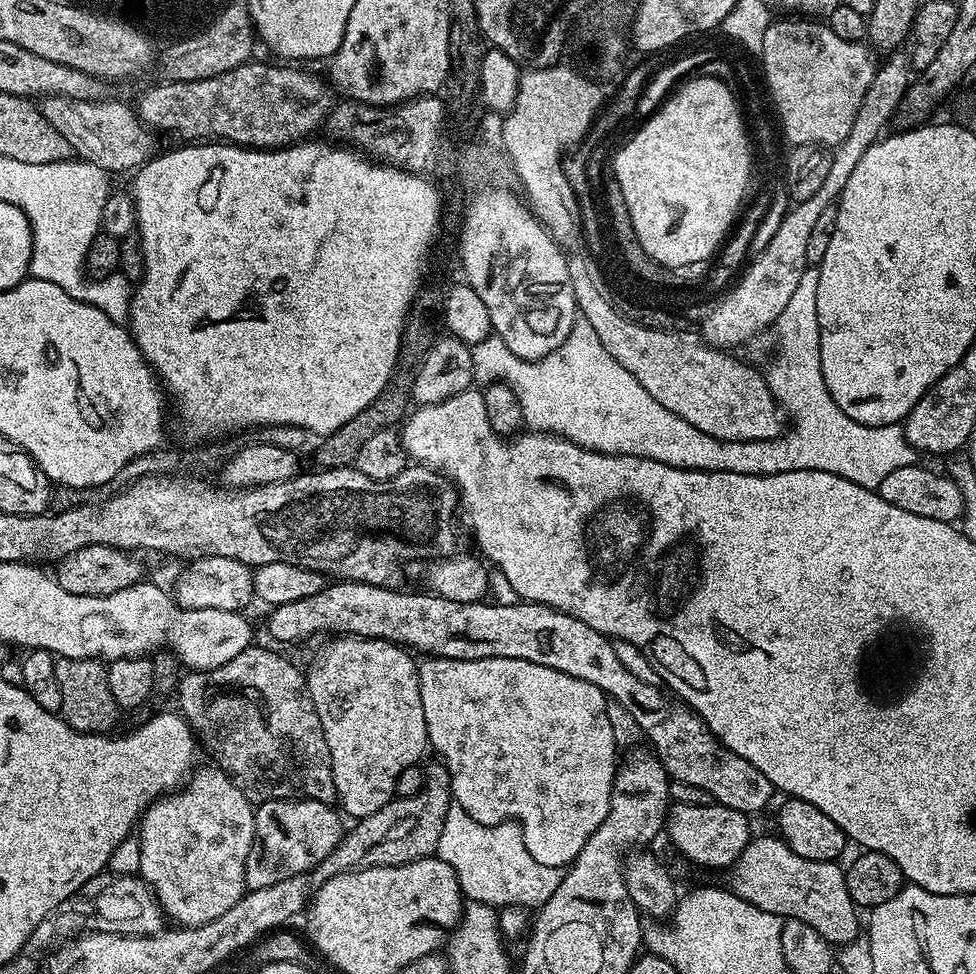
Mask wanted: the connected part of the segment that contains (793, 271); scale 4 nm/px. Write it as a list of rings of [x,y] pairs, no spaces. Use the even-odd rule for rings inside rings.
[[[904,50],[894,52],[885,60],[888,61],[885,64],[883,61],[877,67],[866,94],[862,94],[862,106],[858,106],[858,114],[854,114],[854,126],[850,126],[850,134],[846,134],[844,141],[835,145],[830,171],[822,181],[822,187],[810,198],[789,207],[774,233],[774,238],[761,253],[753,255],[750,263],[743,269],[744,277],[709,310],[708,317],[704,320],[704,328],[702,327],[702,335],[704,341],[713,348],[736,350],[732,348],[746,343],[763,328],[771,329],[782,310],[786,310],[798,281],[802,279],[805,268],[809,267],[806,262],[806,244],[810,242],[810,234],[818,218],[839,201],[842,190],[846,190],[846,182],[850,182],[850,174],[854,174],[854,166],[858,166],[862,154],[866,154],[866,150],[870,150],[870,146],[881,139],[885,131],[883,128],[893,123],[902,98],[908,93],[908,85],[914,76],[909,53]]]

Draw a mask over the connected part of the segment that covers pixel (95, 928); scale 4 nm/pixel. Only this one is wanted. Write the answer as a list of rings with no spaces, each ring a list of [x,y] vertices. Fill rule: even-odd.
[[[107,870],[100,872],[83,884],[66,902],[57,904],[55,910],[36,927],[35,943],[48,944],[59,936],[75,938],[89,932],[117,932],[123,936],[153,936],[165,927],[163,908],[156,900],[152,887],[139,875],[123,876]]]

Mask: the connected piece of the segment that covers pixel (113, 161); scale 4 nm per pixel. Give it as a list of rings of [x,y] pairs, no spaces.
[[[50,96],[43,99],[40,109],[47,121],[70,142],[79,159],[90,161],[92,165],[106,170],[109,174],[128,171],[131,173],[151,159],[155,151],[155,137],[140,123],[130,104],[112,99],[82,100]]]

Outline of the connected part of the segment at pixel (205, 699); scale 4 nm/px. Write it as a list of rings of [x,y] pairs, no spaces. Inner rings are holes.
[[[253,646],[242,650],[238,658],[218,666],[214,670],[198,672],[188,670],[180,680],[180,705],[178,711],[191,724],[199,737],[208,743],[215,763],[246,794],[254,806],[271,800],[336,800],[334,770],[330,758],[330,746],[326,746],[326,734],[322,722],[318,722],[318,710],[310,698],[305,673],[300,672],[284,657],[268,648]]]

